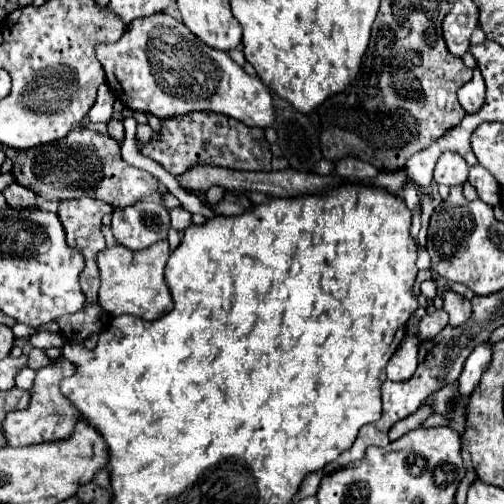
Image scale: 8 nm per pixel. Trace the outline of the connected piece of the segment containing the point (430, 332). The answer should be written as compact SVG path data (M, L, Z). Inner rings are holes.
M437 309L433 315L425 315L421 319L421 325L419 325L419 339L433 339L445 325L447 325L447 313L443 309Z

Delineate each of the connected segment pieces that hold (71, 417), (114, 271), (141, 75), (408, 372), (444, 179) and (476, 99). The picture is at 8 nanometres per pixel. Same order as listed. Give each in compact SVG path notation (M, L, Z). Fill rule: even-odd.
M59 357L59 359L51 361L47 367L37 369L29 407L9 413L3 421L3 435L7 439L7 445L25 447L25 445L37 445L37 443L63 441L63 439L71 437L75 423L77 423L75 407L71 407L71 403L67 403L67 399L59 391L61 379L71 377L71 375L75 375L75 365L71 361L67 361L65 357Z
M167 241L153 243L143 251L127 251L123 245L115 245L111 249L103 249L97 255L97 265L101 273L101 289L99 289L99 305L113 317L117 315L135 315L147 321L159 319L169 313L173 307L169 289L163 279L163 269L167 265L171 251Z
M167 13L149 15L147 19L135 19L135 23L125 29L123 37L115 45L97 47L97 59L105 69L107 85L113 89L115 97L133 111L153 113L159 119L185 115L191 111L213 111L243 121L247 127L267 129L275 125L275 109L271 103L273 99L261 79L249 77L227 53L207 47L181 21L173 19Z
M407 335L403 339L399 351L395 351L395 355L387 363L387 379L405 381L407 377L411 377L415 373L417 345L419 345L419 339L415 335Z
M443 153L439 157L439 163L435 165L435 181L445 185L463 185L467 181L469 165L461 155L455 153Z
M479 71L473 73L473 79L465 83L463 89L457 91L459 103L467 113L477 113L485 103L485 81Z

